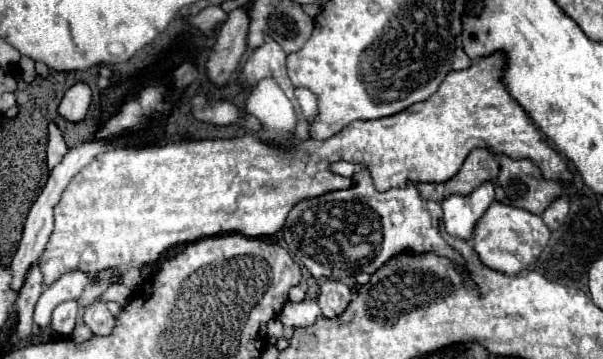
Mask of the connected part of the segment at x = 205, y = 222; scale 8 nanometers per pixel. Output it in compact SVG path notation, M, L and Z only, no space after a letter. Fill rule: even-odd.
M501 53L481 57L479 61L473 61L469 69L451 71L437 89L437 93L433 93L427 101L415 103L401 113L375 121L355 121L327 141L297 141L297 145L289 151L269 147L257 137L195 143L175 137L163 147L105 151L95 157L87 167L83 167L79 175L75 175L75 179L63 193L59 205L55 207L55 227L39 259L43 279L47 285L53 285L67 271L83 269L97 275L107 267L115 267L119 269L121 283L135 291L143 283L139 273L141 265L156 263L161 254L177 243L191 243L203 237L223 235L231 231L245 237L271 237L283 229L289 211L299 201L355 187L355 181L351 177L331 173L329 165L335 161L347 161L367 167L373 177L375 189L387 191L391 187L403 187L407 179L411 183L447 181L459 171L471 149L487 147L495 155L531 159L543 171L545 179L569 181L573 173L569 171L565 159L547 145L543 133L511 99L505 85L501 83L503 69L505 59Z

